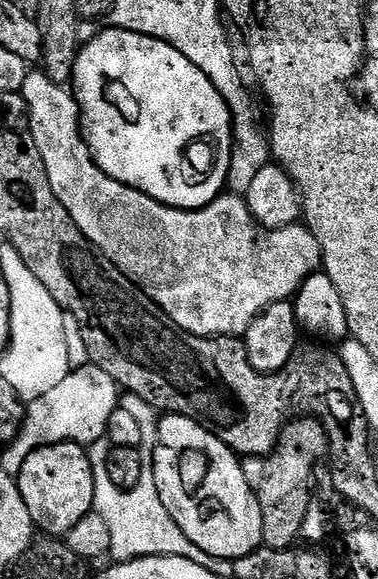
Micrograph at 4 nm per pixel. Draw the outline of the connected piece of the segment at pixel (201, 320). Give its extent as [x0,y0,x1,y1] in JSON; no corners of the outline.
[20,69,322,336]

